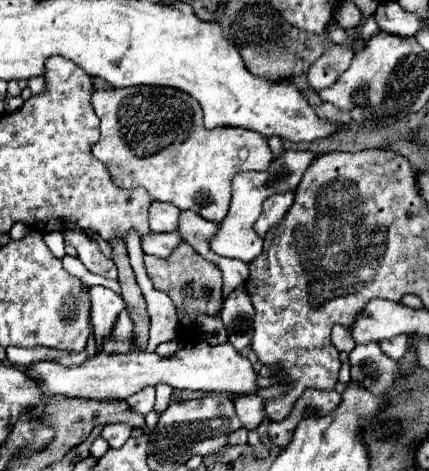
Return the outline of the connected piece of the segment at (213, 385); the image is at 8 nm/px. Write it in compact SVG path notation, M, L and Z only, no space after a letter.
M205 340L189 342L185 348L171 356L157 356L151 352L133 354L95 354L79 366L59 366L55 362L37 362L27 368L27 376L41 380L51 394L61 396L81 396L81 398L119 398L125 400L145 386L155 386L159 382L171 384L179 390L203 390L215 394L253 394L261 388L257 386L257 372L247 356L233 348L233 344L211 346Z

